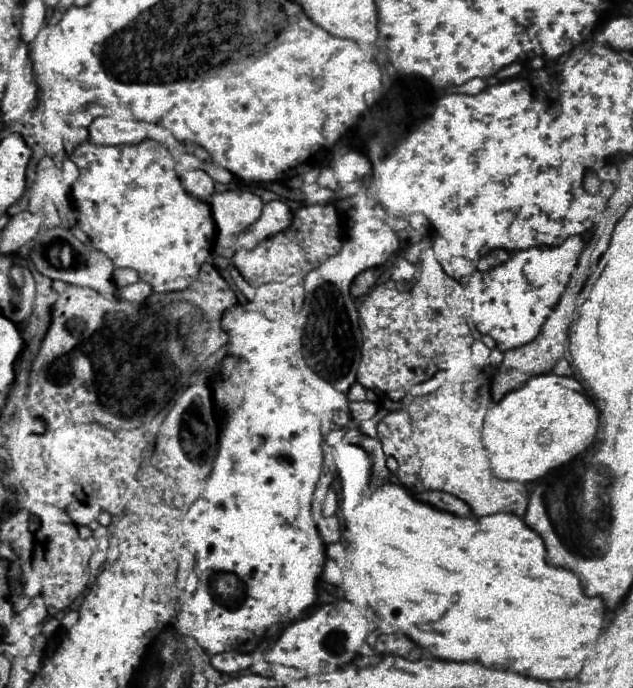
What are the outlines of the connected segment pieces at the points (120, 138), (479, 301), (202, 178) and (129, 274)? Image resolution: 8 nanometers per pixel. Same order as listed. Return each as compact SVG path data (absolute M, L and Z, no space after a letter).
M119 114L97 116L87 130L89 130L89 138L95 144L135 144L149 136L149 138L163 140L169 148L175 146L173 136L163 134L165 130L159 128L159 124L145 122L135 116L119 116Z
M573 236L573 238L567 238L561 246L555 246L555 248L535 246L535 248L519 250L507 262L503 262L501 266L495 266L493 270L483 272L481 282L479 282L479 272L477 272L475 274L477 278L471 278L471 282L469 282L469 286L475 286L473 288L475 292L469 296L469 302L471 302L469 320L473 322L477 332L479 334L489 334L497 342L499 352L513 350L513 348L533 340L539 334L539 330L541 330L543 322L547 320L547 316L551 314L551 310L557 306L561 294L565 292L565 288L569 284L569 278L571 278L573 270L577 268L577 260L581 256L581 250L583 250L583 238Z
M187 170L183 174L183 188L197 198L207 198L215 190L215 182L203 170Z
M115 268L115 270L111 272L109 280L111 280L113 286L127 286L127 284L131 284L131 282L137 282L139 278L137 278L137 274L135 274L133 270L129 270L129 268Z

